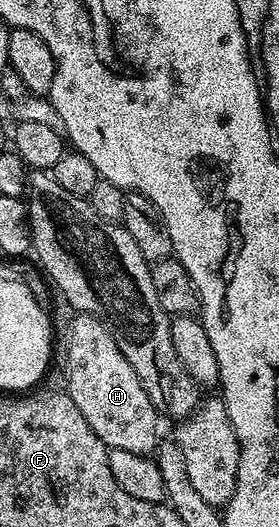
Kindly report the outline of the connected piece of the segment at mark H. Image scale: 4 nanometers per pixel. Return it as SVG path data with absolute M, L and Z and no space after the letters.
M78 313L77 318L69 322L69 335L65 338L65 366L69 369L69 386L67 392L71 400L75 400L75 408L83 412L83 420L91 424L95 436L103 440L103 444L110 450L121 448L123 452L152 455L157 449L159 435L157 435L157 418L159 411L153 407L151 396L139 384L139 376L135 376L135 368L127 364L127 356L119 352L119 344L115 344L115 336L101 323L98 318L89 314Z

